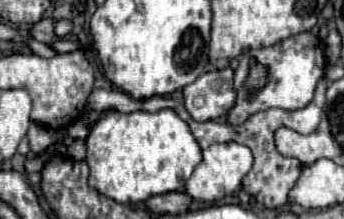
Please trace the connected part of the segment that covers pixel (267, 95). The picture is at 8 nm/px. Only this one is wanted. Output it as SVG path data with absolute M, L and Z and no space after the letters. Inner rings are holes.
M302 32L302 34L296 34L288 40L278 42L274 46L244 52L240 56L238 68L234 72L233 86L236 90L236 102L230 108L226 122L232 124L232 126L242 124L250 114L254 114L258 110L268 110L268 108L274 108L274 106L282 108L282 110L304 108L312 100L318 80L324 76L324 66L326 66L326 60L324 60L324 50L322 50L322 40L312 32ZM250 58L268 66L268 70L270 70L270 82L256 94L254 100L246 100L246 94L244 94L244 78L246 78L246 72L248 72Z

